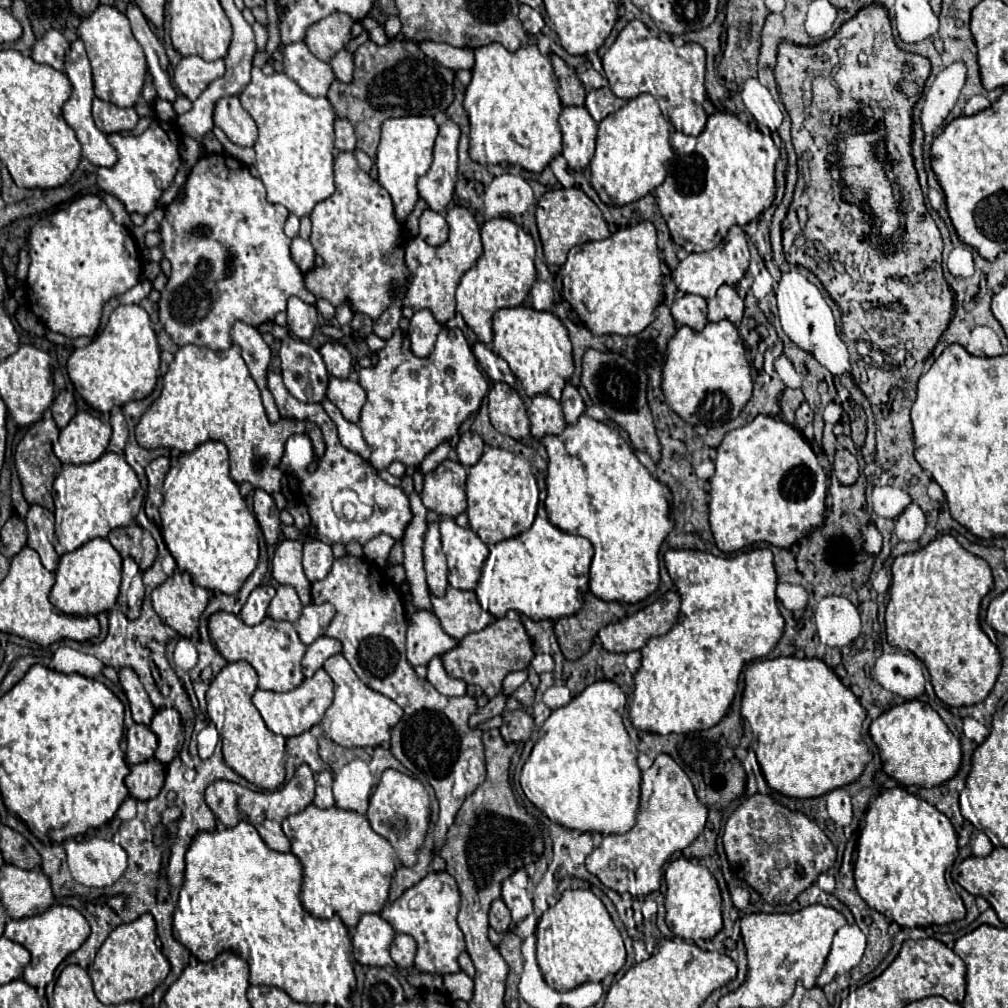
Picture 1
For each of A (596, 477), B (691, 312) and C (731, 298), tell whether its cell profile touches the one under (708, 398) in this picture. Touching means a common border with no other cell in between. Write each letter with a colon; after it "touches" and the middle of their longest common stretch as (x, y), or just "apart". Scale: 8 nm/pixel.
A: apart
B: touches (692, 328)
C: touches (724, 319)

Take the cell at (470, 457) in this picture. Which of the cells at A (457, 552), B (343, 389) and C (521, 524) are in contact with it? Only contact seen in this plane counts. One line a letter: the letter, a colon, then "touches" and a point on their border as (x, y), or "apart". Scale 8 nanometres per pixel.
A: apart
B: apart
C: touches (478, 458)

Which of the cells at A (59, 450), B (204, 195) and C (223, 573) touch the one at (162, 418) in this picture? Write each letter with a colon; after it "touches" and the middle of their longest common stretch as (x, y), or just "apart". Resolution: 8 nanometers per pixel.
A: apart
B: touches (207, 347)
C: touches (227, 454)

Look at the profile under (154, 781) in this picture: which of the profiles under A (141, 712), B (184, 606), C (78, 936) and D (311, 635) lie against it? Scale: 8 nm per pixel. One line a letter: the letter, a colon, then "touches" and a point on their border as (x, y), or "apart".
A: apart
B: apart
C: apart
D: apart

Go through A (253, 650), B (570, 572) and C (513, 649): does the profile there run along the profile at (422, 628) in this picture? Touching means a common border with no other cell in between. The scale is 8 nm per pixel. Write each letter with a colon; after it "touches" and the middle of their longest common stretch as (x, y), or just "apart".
A: apart
B: apart
C: touches (450, 649)

